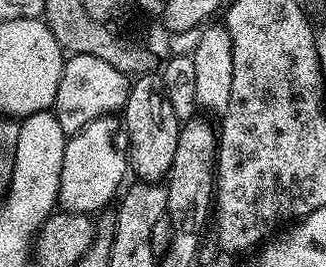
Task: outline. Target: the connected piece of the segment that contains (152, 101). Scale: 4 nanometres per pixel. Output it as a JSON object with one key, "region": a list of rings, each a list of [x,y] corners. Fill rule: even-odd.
{"region":[[[158,73],[139,75],[130,84],[126,98],[126,139],[130,142],[128,167],[144,183],[162,183],[172,169],[172,157],[176,157],[180,121],[172,110],[172,104],[164,93],[162,76]]]}

